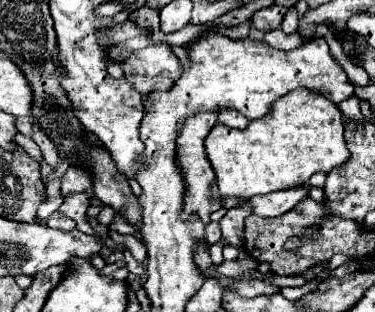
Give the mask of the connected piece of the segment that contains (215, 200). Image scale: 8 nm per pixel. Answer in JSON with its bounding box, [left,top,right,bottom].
[177,112,221,224]

